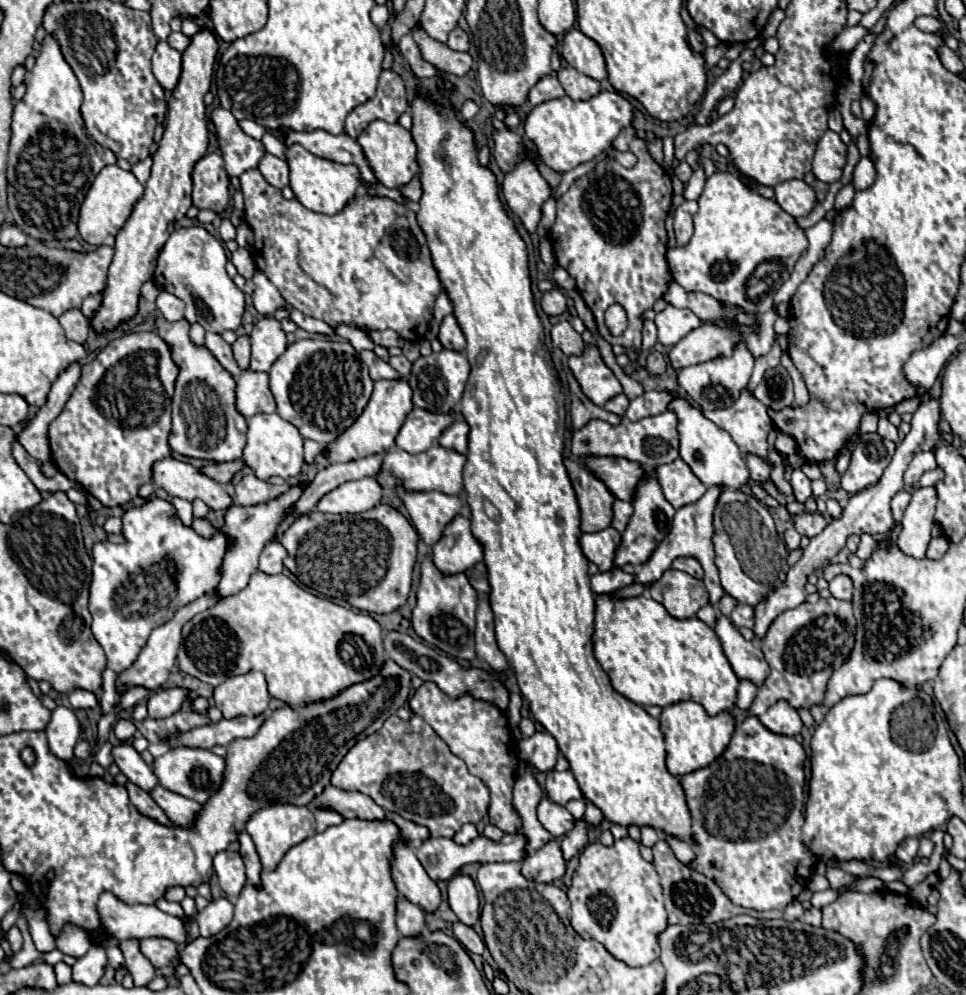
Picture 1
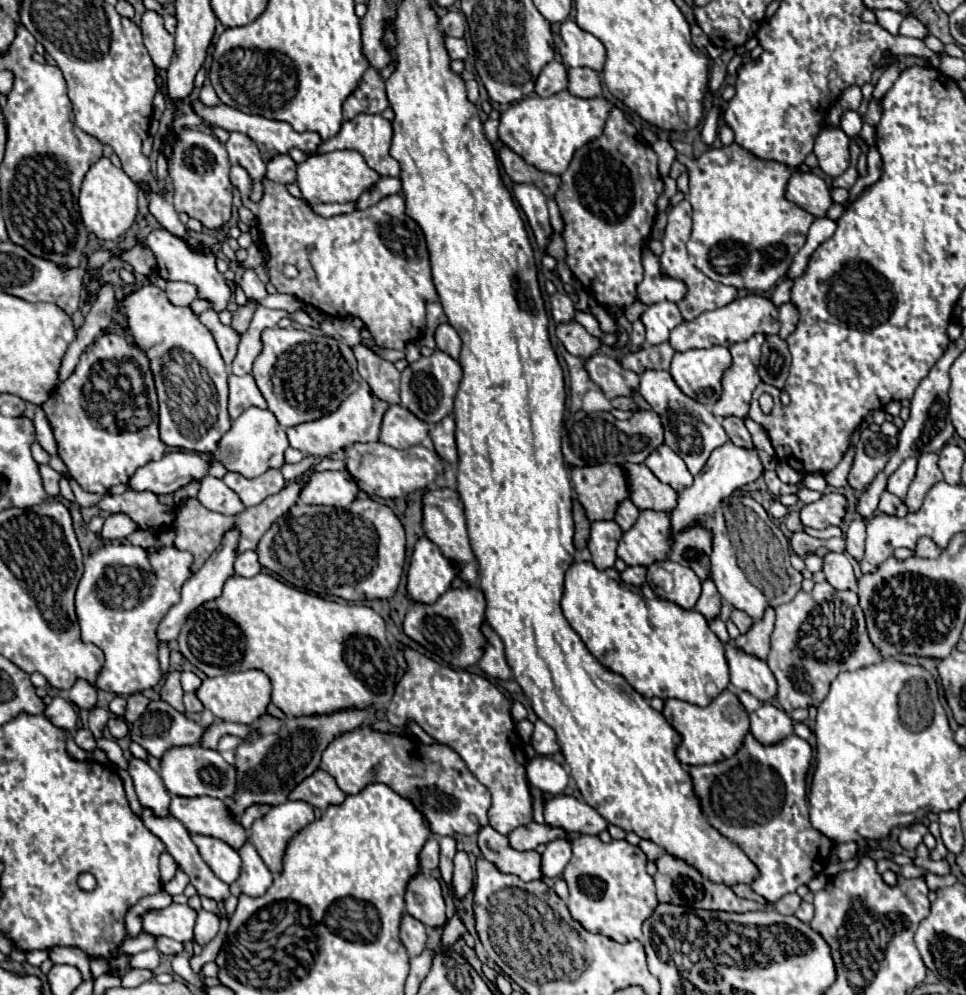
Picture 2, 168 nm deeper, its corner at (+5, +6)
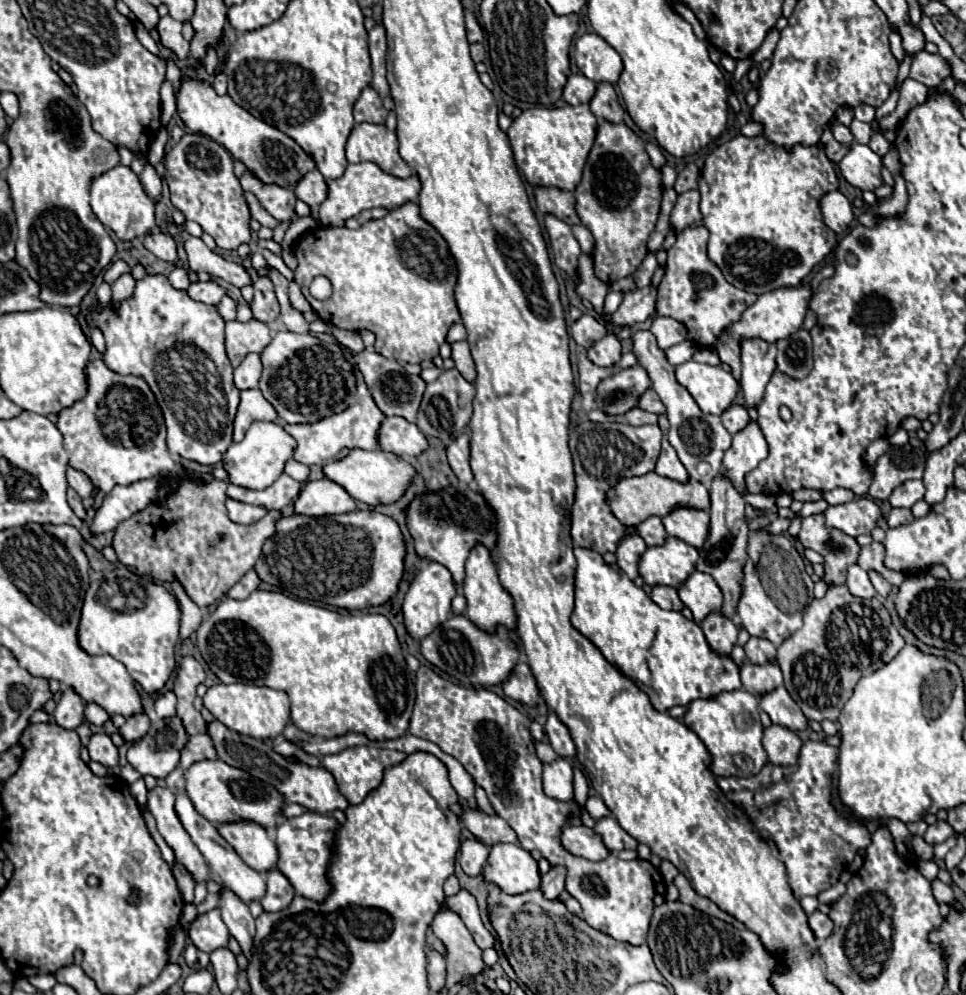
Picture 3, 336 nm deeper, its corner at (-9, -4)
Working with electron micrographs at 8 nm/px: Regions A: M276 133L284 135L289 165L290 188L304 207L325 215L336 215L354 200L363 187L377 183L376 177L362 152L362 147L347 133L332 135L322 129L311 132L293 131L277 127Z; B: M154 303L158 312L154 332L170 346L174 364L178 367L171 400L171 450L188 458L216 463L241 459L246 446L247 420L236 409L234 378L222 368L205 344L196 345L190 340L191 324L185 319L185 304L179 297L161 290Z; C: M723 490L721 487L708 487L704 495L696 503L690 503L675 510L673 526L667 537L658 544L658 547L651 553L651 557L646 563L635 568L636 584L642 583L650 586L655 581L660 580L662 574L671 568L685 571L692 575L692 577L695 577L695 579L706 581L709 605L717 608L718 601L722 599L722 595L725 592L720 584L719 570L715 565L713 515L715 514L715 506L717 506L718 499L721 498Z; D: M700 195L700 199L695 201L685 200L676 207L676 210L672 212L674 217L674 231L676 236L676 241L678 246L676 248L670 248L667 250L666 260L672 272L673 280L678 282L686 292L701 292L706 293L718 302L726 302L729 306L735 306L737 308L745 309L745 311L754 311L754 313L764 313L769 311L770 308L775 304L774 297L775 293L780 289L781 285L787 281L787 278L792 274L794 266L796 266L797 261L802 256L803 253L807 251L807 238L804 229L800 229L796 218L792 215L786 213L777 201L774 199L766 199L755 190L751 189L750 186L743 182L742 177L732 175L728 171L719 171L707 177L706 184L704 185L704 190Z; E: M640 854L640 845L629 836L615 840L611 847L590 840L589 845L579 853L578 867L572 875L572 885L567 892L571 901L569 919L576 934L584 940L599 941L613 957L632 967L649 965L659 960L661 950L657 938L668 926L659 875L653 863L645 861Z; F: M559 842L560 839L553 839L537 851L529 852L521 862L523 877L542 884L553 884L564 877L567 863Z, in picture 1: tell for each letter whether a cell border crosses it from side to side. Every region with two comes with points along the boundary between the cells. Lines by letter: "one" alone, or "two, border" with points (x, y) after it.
A: two, border (286, 146), (299, 143), (317, 156), (340, 163), (351, 163), (359, 170), (364, 185)
B: two, border (158, 313), (161, 313), (171, 321), (184, 319)
C: two, border (671, 567), (671, 563), (678, 556), (693, 556), (702, 567), (703, 579)
D: two, border (697, 202), (698, 208), (692, 217), (693, 231), (691, 236), (685, 244), (678, 246)
E: one
F: one

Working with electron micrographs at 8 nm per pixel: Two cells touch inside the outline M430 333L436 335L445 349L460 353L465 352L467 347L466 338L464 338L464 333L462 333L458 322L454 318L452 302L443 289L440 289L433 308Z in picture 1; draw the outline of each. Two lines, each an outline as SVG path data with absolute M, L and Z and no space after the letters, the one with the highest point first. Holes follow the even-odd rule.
M440 289L438 298L433 308L433 319L430 324L430 333L435 334L438 331L439 325L444 320L444 317L453 314L452 302L446 296L446 291Z
M454 314L444 317L435 335L445 349L451 349L460 353L465 352L467 341L454 318Z

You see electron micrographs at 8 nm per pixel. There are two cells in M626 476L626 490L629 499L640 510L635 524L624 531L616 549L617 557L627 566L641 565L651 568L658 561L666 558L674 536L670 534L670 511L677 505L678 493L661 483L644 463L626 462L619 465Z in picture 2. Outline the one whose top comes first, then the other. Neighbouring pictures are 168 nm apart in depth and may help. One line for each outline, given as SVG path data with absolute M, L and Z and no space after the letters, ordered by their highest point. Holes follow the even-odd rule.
M626 462L619 465L626 476L629 499L639 510L670 511L677 505L678 493L661 483L644 463Z
M640 510L635 524L623 532L616 554L627 566L651 568L668 556L673 539L670 534L670 513Z

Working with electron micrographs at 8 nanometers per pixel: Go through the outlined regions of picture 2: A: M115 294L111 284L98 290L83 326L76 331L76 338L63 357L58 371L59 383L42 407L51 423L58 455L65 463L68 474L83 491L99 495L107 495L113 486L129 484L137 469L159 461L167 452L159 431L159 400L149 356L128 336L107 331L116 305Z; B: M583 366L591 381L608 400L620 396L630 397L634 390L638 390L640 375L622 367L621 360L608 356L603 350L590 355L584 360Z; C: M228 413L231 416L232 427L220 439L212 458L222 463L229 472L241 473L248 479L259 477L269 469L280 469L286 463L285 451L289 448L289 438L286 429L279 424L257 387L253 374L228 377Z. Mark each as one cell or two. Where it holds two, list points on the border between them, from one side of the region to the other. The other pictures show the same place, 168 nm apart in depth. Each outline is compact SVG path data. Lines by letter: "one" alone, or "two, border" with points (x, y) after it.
A: two, border (106, 331), (100, 333), (81, 353), (75, 368), (65, 380), (59, 383)
B: one
C: two, border (268, 408), (249, 406), (237, 418), (232, 420)

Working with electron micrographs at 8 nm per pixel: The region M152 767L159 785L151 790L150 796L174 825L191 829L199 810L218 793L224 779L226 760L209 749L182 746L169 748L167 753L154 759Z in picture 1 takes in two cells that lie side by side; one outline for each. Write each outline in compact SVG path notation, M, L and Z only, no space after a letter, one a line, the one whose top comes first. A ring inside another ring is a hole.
M182 746L169 748L167 753L154 759L152 767L162 787L188 799L194 799L204 806L210 797L218 793L223 783L226 760L209 749Z
M160 784L151 790L150 796L163 809L163 813L166 813L174 825L185 829L191 829L195 822L195 816L203 806L198 801L173 793Z

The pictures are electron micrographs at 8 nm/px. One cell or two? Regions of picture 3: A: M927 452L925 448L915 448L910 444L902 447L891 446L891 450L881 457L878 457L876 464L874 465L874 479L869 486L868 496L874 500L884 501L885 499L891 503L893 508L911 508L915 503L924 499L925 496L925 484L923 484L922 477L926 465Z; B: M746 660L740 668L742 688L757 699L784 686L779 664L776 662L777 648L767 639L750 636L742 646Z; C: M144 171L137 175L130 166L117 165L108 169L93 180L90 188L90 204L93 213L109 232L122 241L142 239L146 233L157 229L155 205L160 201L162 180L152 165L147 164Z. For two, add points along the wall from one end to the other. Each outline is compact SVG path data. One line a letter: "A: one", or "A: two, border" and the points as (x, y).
A: two, border (921, 480), (919, 478), (905, 480), (892, 492), (888, 499)
B: two, border (746, 660), (753, 664), (775, 662)
C: two, border (138, 175), (144, 190), (156, 201)

